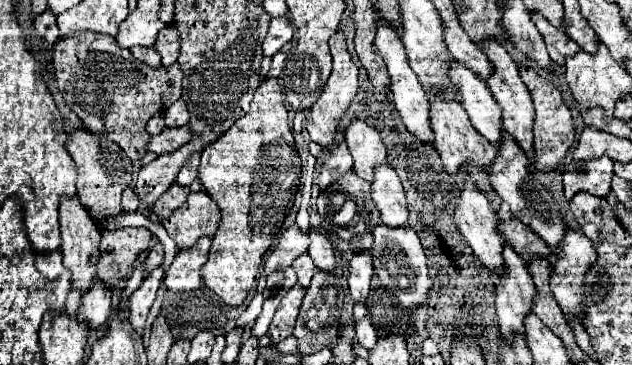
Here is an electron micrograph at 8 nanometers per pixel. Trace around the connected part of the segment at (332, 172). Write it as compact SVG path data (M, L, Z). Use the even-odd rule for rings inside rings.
M341 139L341 141L333 147L331 155L329 155L329 157L325 159L325 163L323 163L323 171L321 171L321 175L319 175L319 187L325 189L329 183L337 181L341 175L345 175L347 171L351 171L351 167L353 167L351 153L349 153L349 149L347 149L345 139Z

